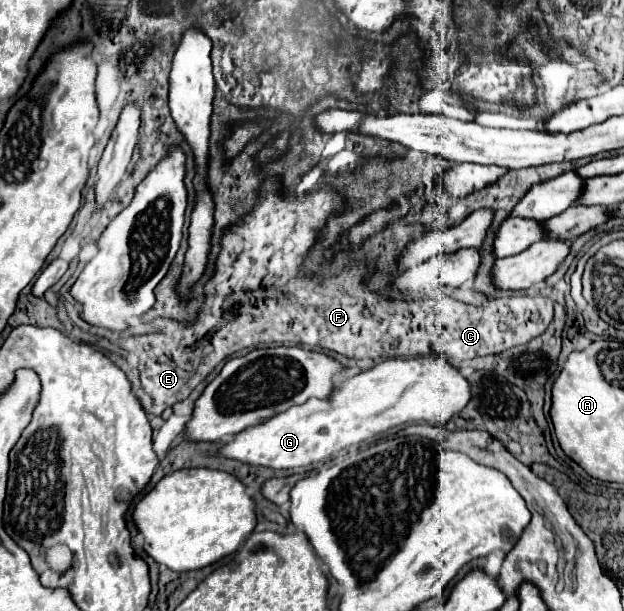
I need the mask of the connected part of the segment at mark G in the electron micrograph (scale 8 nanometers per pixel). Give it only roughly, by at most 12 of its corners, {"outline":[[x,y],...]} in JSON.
{"outline":[[443,357],[387,359],[219,455],[305,467],[473,397]]}

